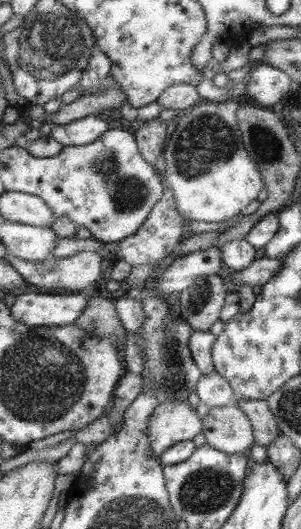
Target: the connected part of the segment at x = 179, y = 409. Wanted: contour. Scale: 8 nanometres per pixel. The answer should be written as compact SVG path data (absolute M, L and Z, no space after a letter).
M174 400L168 401L167 404L160 404L148 419L148 436L150 436L152 450L158 457L162 457L164 452L180 442L192 441L198 433L203 433L203 429L202 416L198 415L198 411L188 403L188 400Z

